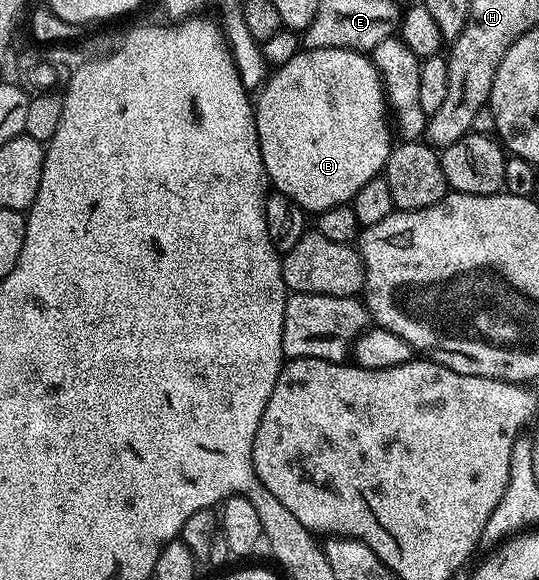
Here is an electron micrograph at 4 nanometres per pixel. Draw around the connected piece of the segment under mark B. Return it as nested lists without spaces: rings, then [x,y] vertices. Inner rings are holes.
[[[310,48],[302,50],[297,56],[290,58],[290,62],[286,62],[282,67],[275,69],[267,77],[266,83],[259,89],[258,95],[260,95],[260,101],[258,99],[255,101],[254,111],[267,183],[275,191],[286,194],[286,198],[294,198],[294,202],[298,202],[298,206],[303,208],[305,213],[319,214],[339,204],[349,203],[354,198],[354,194],[358,194],[358,190],[362,190],[362,186],[366,186],[366,182],[370,182],[370,178],[383,173],[384,164],[388,161],[388,155],[392,153],[394,147],[394,136],[390,131],[390,112],[386,107],[384,86],[380,83],[378,70],[372,65],[371,59],[365,53],[351,52],[345,48],[335,48],[334,50]]]

